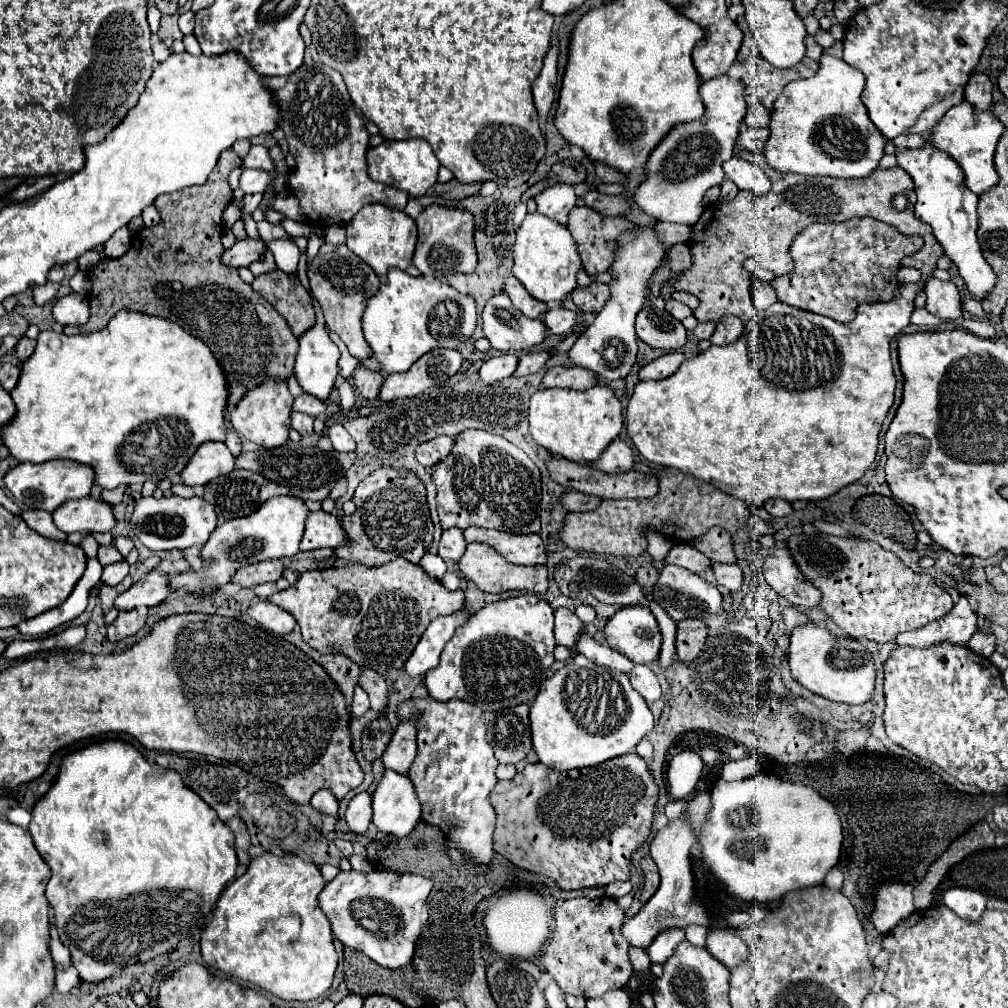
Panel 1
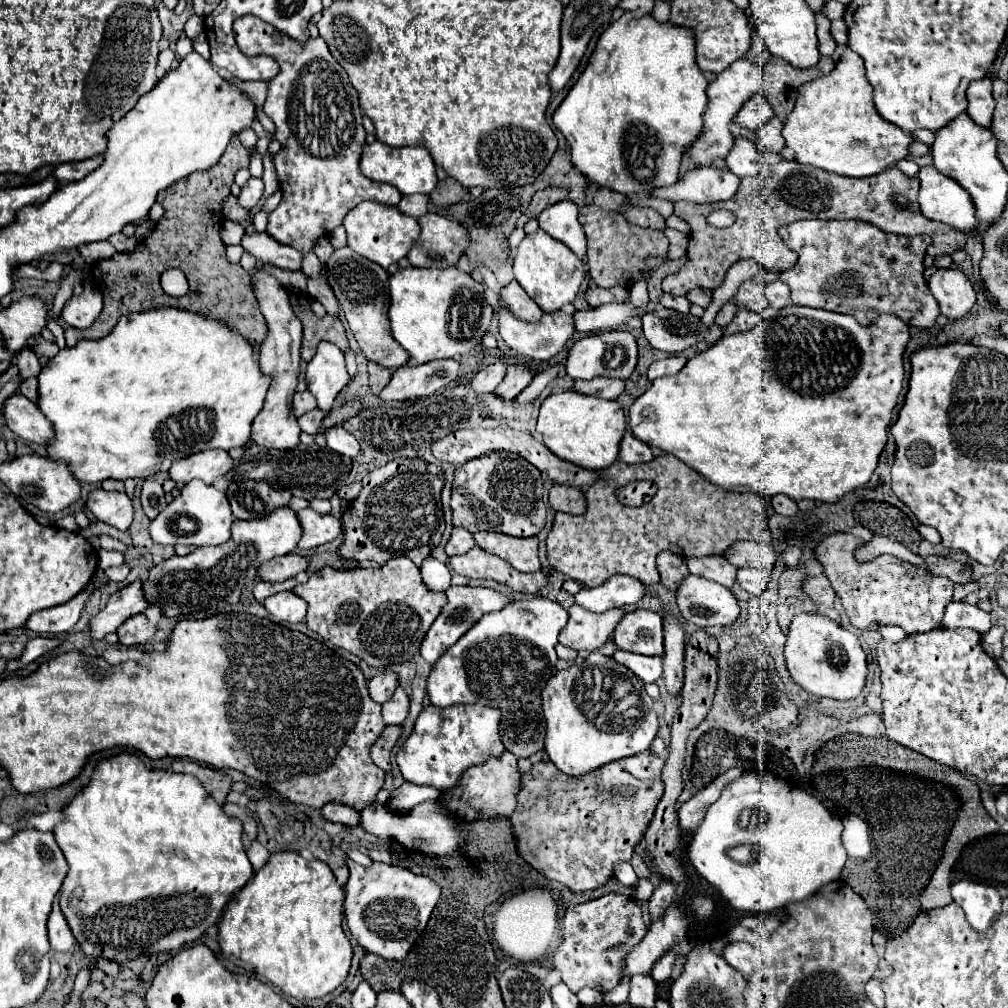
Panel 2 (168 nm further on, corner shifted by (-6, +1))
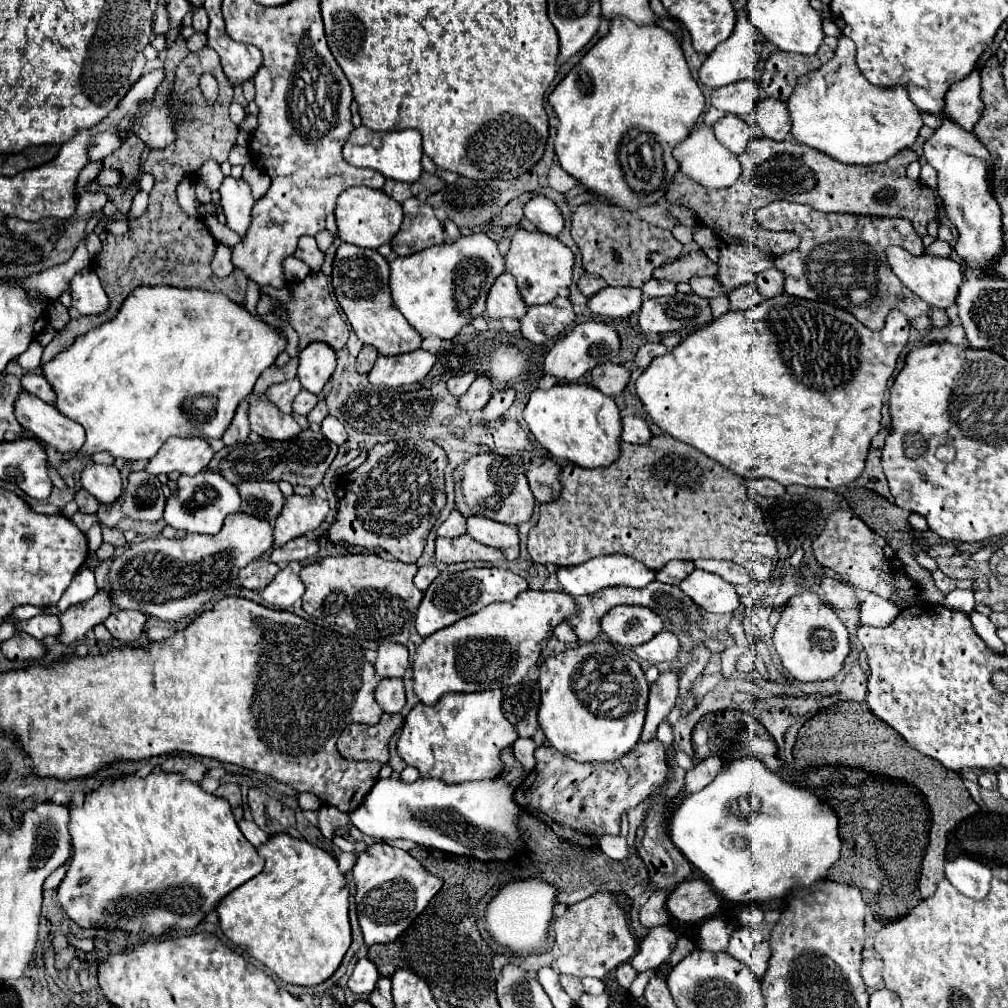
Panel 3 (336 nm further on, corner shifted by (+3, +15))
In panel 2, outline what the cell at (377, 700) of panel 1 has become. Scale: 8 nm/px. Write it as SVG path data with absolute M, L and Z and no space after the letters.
M402 687L394 691L394 695L382 705L382 717L386 725L400 725L408 715L408 695Z

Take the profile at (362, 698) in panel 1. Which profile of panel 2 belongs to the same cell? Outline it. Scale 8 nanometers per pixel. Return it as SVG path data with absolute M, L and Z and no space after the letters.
M378 673L376 677L372 677L368 681L370 697L376 703L386 703L392 697L396 687L398 687L398 679L396 679L394 673Z

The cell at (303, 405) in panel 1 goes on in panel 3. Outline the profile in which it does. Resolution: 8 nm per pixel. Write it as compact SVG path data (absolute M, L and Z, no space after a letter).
M291 379L291 381L283 381L283 383L277 383L277 385L271 385L271 387L265 391L265 399L267 399L269 403L273 403L275 407L279 407L279 411L291 413L293 397L295 397L299 391L301 391L299 379Z

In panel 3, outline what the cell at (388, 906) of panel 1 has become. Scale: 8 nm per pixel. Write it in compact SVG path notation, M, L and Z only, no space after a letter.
M373 843L363 851L353 867L353 877L357 883L357 915L367 945L395 941L443 887L443 881L431 875L415 857L387 843Z

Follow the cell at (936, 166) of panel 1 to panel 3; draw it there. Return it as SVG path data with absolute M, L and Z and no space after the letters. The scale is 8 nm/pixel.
M923 165L921 169L921 183L927 185L929 189L937 189L937 175L931 165Z

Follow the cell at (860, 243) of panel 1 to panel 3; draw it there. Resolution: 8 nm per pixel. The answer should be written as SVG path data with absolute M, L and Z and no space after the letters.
M773 201L773 203L769 203L757 211L757 221L761 227L765 227L769 231L793 231L801 237L801 243L793 253L785 253L781 257L775 257L775 267L785 273L785 293L787 295L811 299L811 301L821 301L821 303L829 303L829 305L835 305L839 309L845 309L847 313L855 315L865 327L875 329L875 331L885 325L885 317L893 307L899 309L907 317L909 325L913 325L919 331L929 329L929 327L945 327L951 323L947 317L947 311L931 307L921 297L911 293L895 277L895 273L887 265L885 249L889 245L899 245L899 247L911 251L913 255L925 253L921 237L915 233L913 225L907 219L901 219L901 217L897 217L897 219L859 217L859 215L849 215L849 213L823 213L823 211L817 211L817 209L813 209L809 205L801 205L801 203Z

